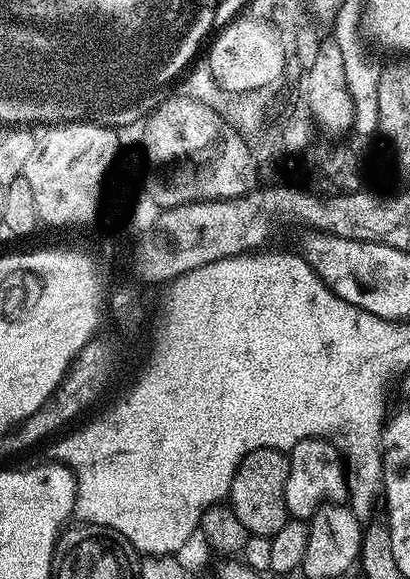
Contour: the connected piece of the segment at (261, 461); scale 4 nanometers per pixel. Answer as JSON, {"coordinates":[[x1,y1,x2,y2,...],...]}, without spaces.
{"coordinates":[[256,449,239,463,231,479,227,501,235,515,239,515,239,523,243,523,252,536,273,537,290,519,289,508,285,505,288,474,289,458,280,449]]}

